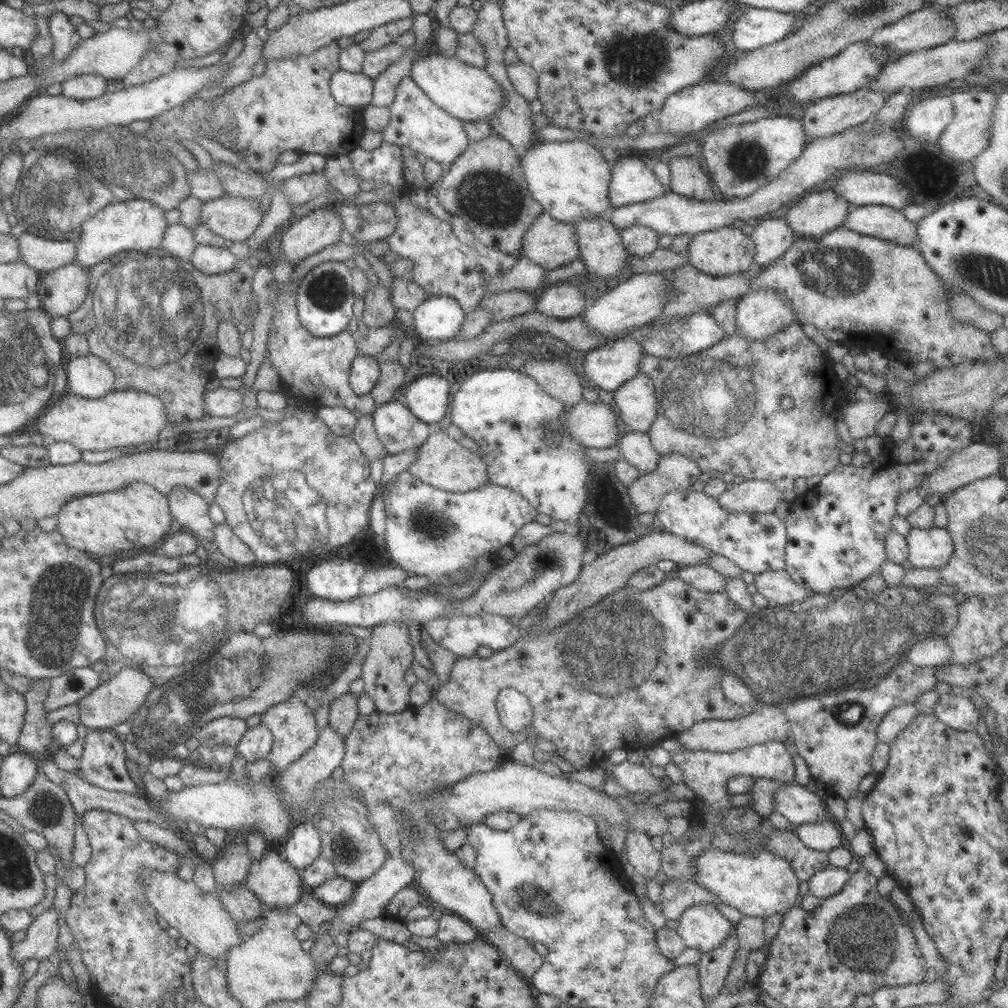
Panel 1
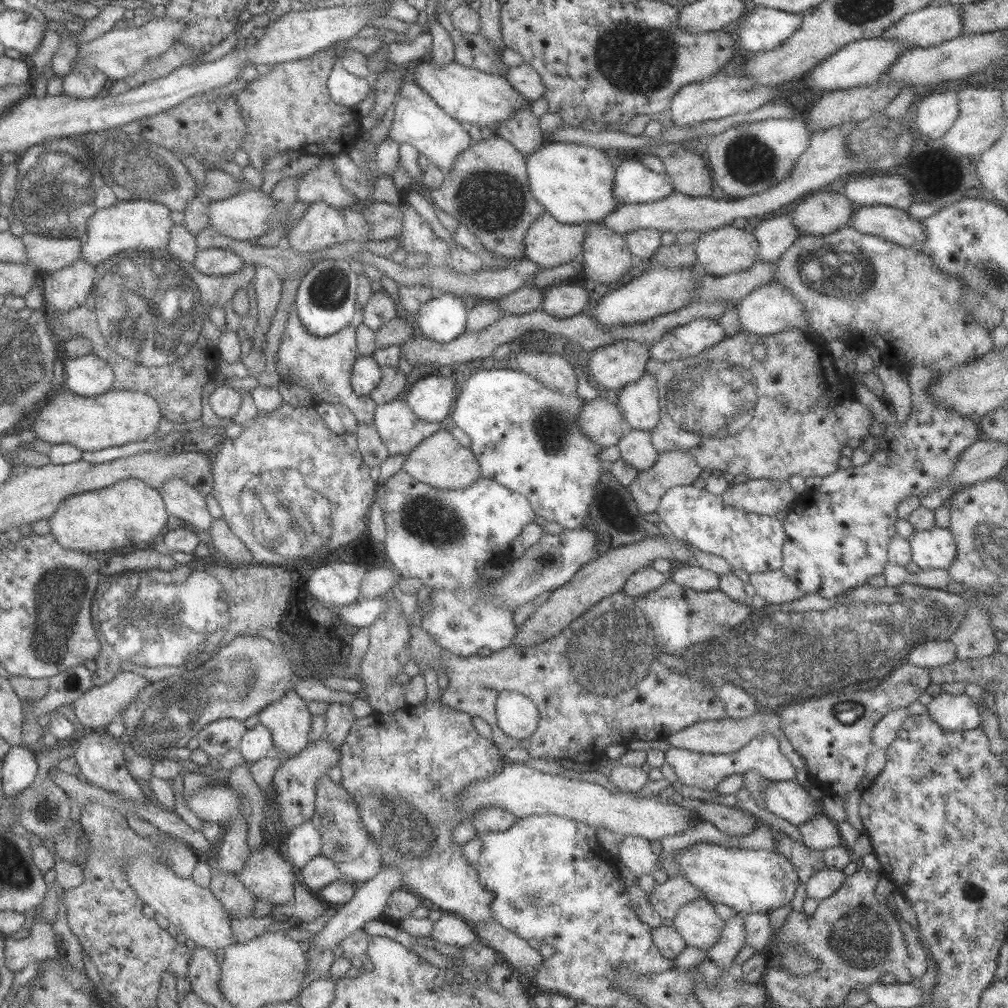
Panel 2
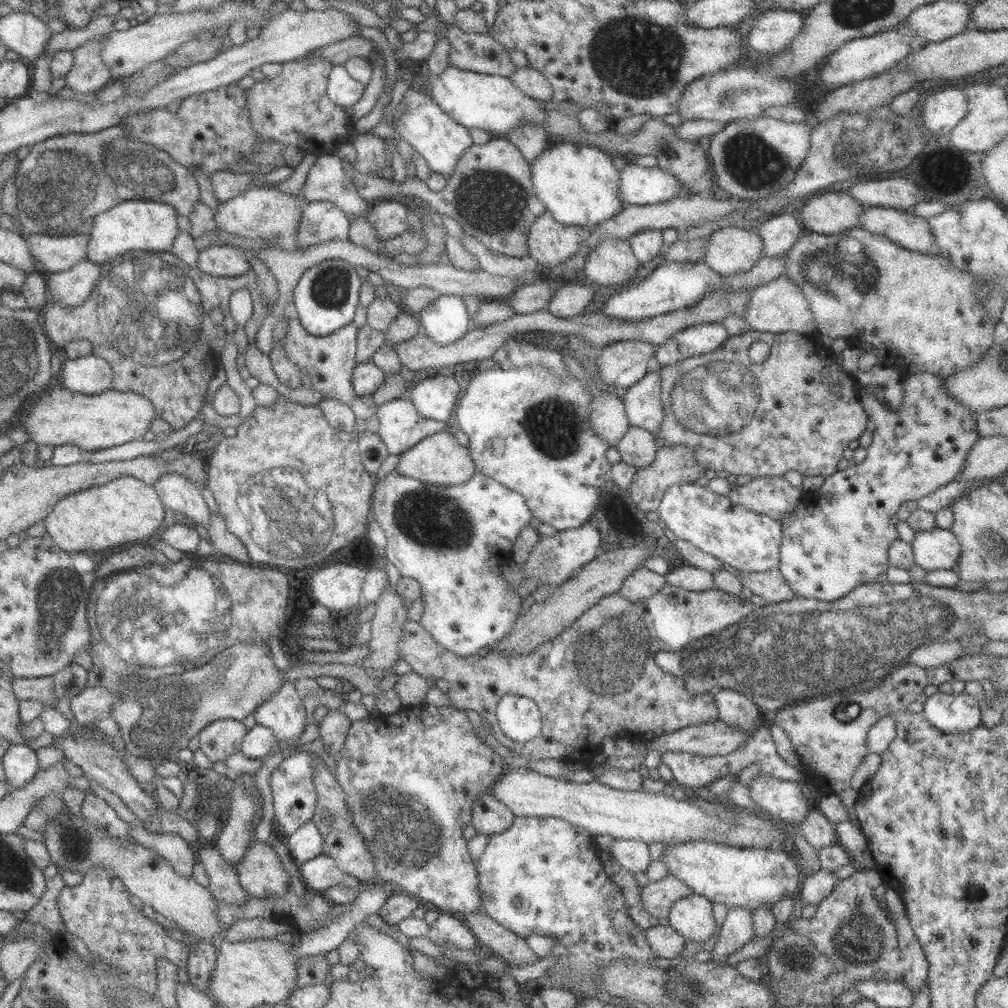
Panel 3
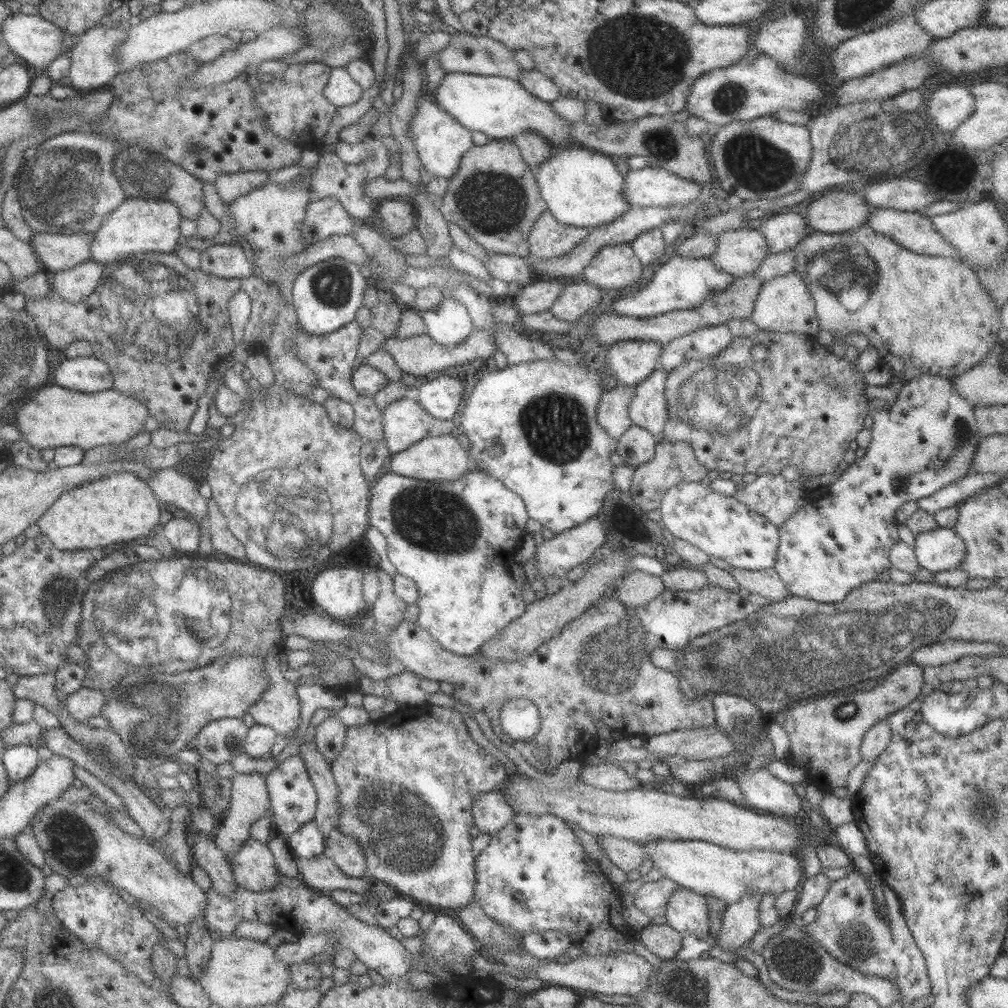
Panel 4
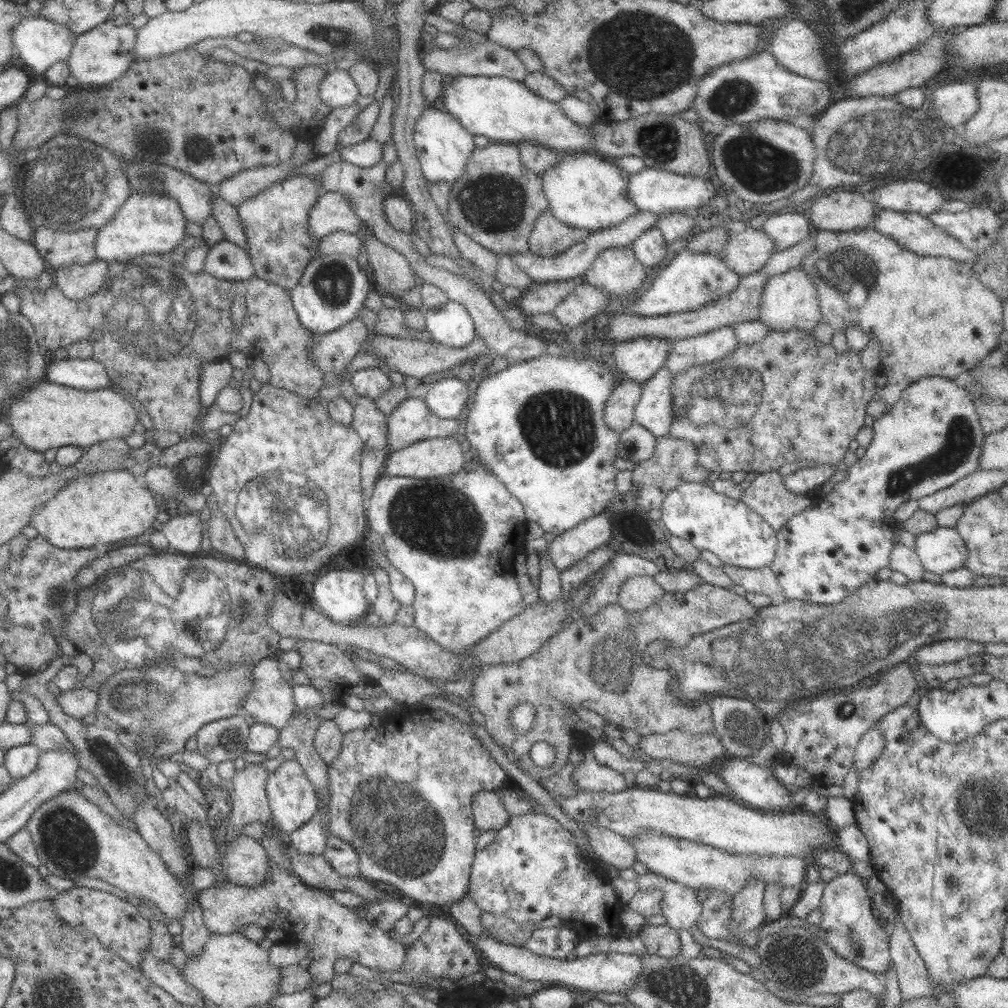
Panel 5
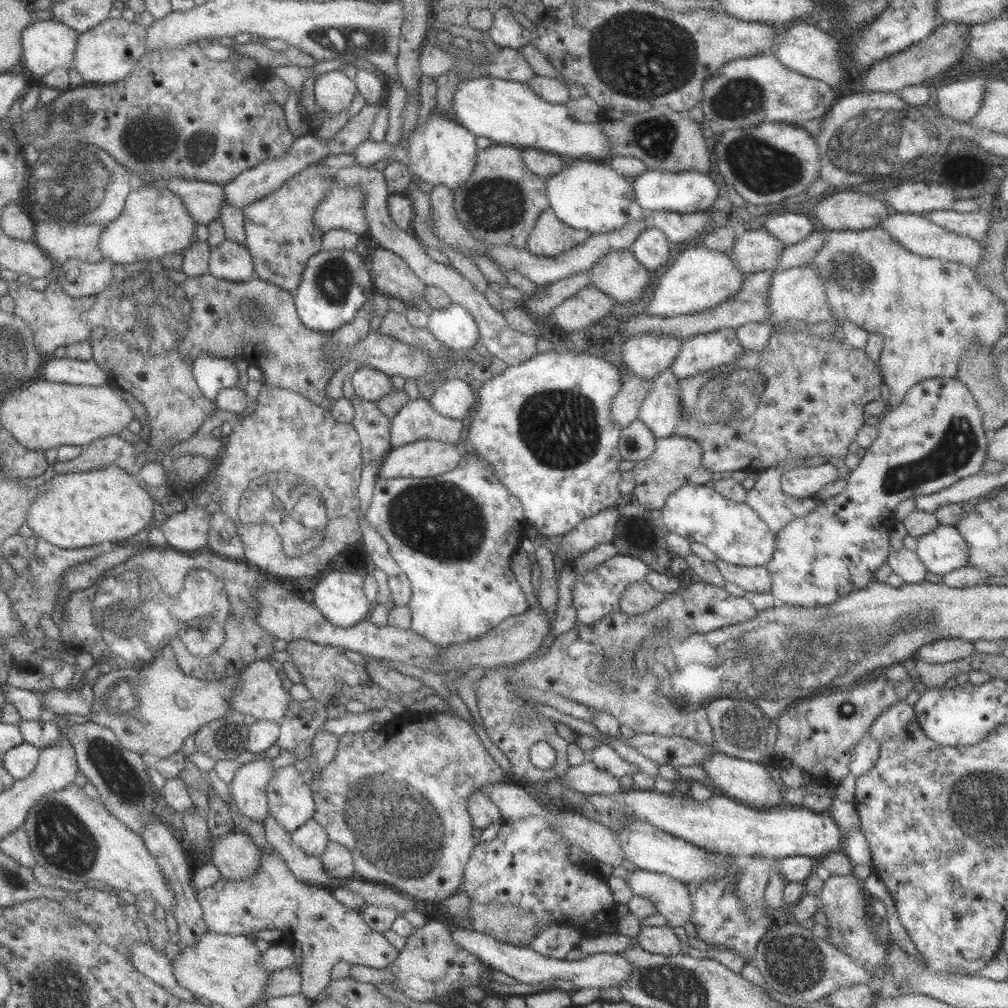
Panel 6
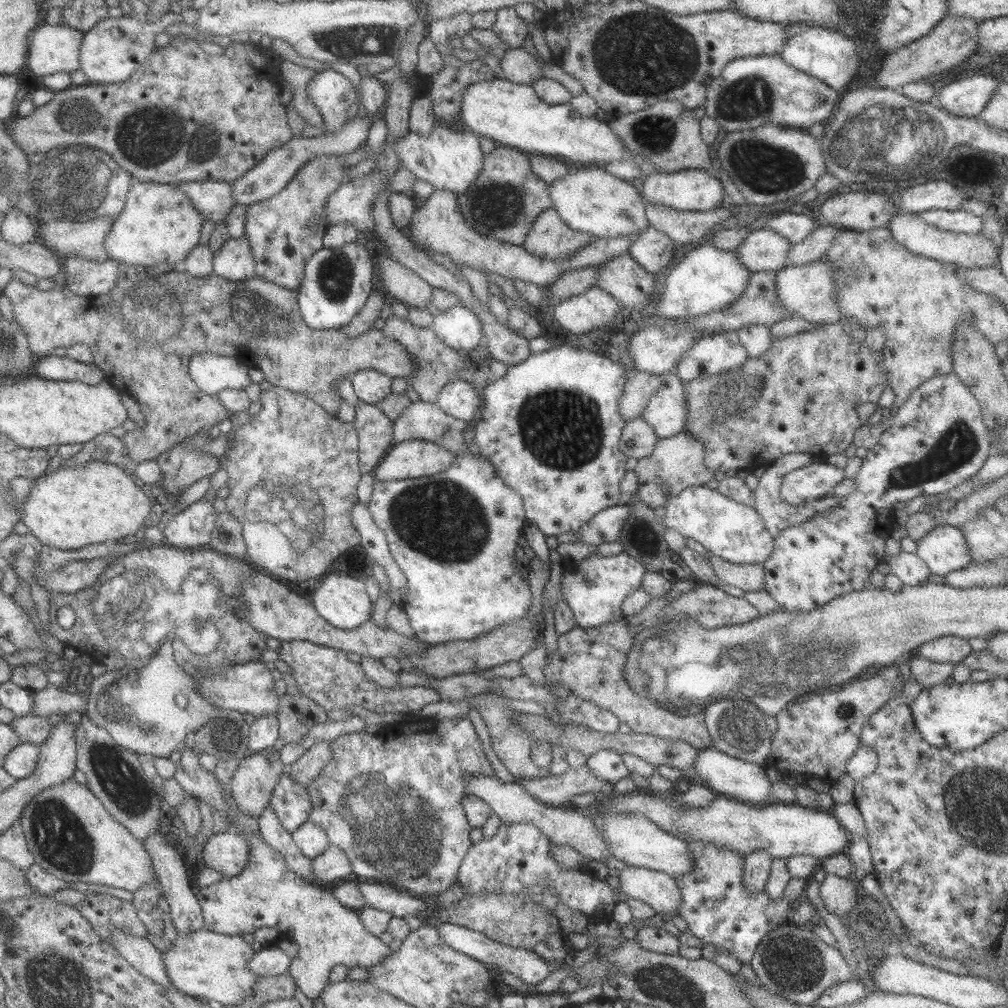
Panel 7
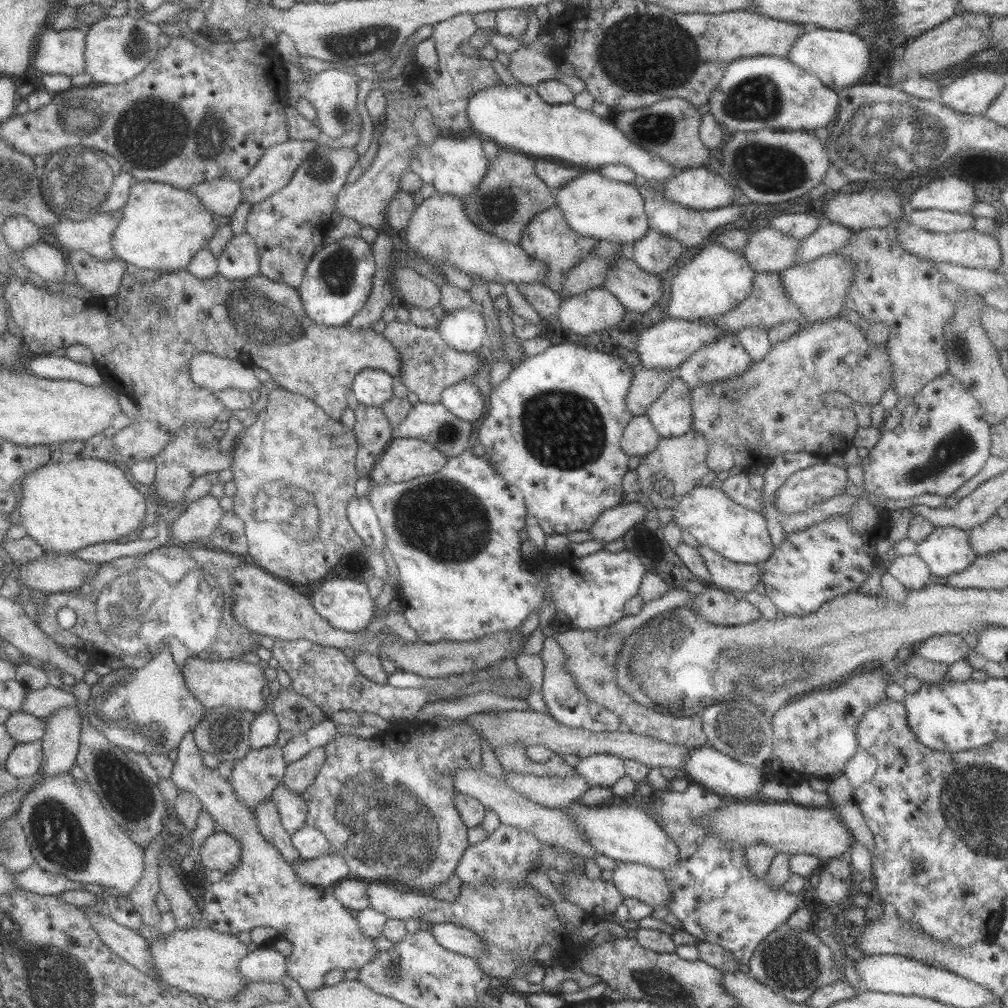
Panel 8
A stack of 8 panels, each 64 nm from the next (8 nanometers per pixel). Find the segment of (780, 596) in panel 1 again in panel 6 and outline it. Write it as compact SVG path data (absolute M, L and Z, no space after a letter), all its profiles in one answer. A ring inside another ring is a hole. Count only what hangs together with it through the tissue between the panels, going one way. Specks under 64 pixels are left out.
M716 558L714 561L723 579L731 582L745 592L768 593L771 589L771 580L764 566L735 566Z

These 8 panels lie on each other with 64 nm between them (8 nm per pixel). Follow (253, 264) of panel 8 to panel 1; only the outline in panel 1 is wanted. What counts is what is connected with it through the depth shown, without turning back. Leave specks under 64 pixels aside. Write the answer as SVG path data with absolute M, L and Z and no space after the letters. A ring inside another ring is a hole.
M196 244L187 264L199 273L210 275L231 270L231 267L235 266L235 261L235 256L225 248Z

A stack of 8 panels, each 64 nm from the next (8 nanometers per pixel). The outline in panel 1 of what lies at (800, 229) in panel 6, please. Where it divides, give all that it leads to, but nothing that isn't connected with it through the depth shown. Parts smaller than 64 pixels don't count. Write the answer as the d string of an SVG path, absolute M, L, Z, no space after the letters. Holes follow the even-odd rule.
M782 218L759 220L749 234L754 245L754 263L766 267L779 259L797 238Z

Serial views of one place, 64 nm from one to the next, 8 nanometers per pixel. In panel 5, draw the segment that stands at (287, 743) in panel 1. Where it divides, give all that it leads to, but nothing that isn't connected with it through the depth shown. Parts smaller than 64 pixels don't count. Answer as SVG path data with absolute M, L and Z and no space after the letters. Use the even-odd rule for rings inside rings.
M263 658L253 664L251 676L253 688L243 698L241 710L254 721L281 731L293 717L296 710L293 701L292 683L281 677L277 660Z

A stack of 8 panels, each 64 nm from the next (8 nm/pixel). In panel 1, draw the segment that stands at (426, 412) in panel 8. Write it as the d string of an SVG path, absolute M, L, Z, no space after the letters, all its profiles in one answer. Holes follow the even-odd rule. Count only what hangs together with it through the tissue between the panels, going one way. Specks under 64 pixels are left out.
M394 400L376 406L372 423L377 438L389 454L417 448L435 428L415 418L405 404Z

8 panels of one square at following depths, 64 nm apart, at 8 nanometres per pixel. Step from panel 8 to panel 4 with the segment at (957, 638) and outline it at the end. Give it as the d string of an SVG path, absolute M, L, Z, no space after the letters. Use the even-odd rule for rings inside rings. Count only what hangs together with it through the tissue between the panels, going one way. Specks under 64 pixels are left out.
M951 639L943 643L917 648L910 654L909 661L919 668L937 667L957 661L963 656L989 657L1000 655L1000 647L1002 647L1000 644Z

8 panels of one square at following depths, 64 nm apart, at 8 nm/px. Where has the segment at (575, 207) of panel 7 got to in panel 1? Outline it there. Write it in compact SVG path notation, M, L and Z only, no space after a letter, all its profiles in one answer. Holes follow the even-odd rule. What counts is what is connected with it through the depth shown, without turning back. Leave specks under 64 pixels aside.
M581 139L565 140L565 142L537 141L527 148L527 151L518 160L533 200L541 205L543 213L549 214L551 218L559 222L569 223L577 217L600 216L601 212L611 206L607 193L612 168L590 142Z

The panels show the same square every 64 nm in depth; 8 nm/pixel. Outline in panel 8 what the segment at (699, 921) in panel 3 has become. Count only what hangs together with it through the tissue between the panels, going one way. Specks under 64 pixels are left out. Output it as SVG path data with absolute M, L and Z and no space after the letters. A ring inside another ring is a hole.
M619 863L612 870L611 882L621 896L635 898L652 908L665 906L671 887L660 869L638 863Z

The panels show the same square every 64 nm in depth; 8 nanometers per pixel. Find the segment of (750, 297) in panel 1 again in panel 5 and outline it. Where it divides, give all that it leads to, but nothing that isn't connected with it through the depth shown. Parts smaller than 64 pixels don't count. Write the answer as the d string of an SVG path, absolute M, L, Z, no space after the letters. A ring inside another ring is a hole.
M799 267L770 276L763 285L763 293L759 301L759 317L757 321L763 322L769 331L785 331L799 329L809 333L821 320L821 308L819 308L819 296L817 286L811 282L811 278Z

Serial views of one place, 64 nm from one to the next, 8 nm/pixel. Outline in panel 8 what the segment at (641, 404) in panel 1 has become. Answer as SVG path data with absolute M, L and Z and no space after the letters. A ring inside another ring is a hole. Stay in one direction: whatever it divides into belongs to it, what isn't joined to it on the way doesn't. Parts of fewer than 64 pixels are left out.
M676 376L669 379L669 385L651 401L645 416L661 437L676 437L691 430L690 389Z

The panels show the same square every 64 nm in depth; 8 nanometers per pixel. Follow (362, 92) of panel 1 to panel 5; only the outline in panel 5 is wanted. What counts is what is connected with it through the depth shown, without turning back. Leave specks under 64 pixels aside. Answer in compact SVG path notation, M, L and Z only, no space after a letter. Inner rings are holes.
M336 68L328 70L325 78L319 82L317 93L319 99L331 109L354 105L356 98L360 96L357 85L349 73Z

